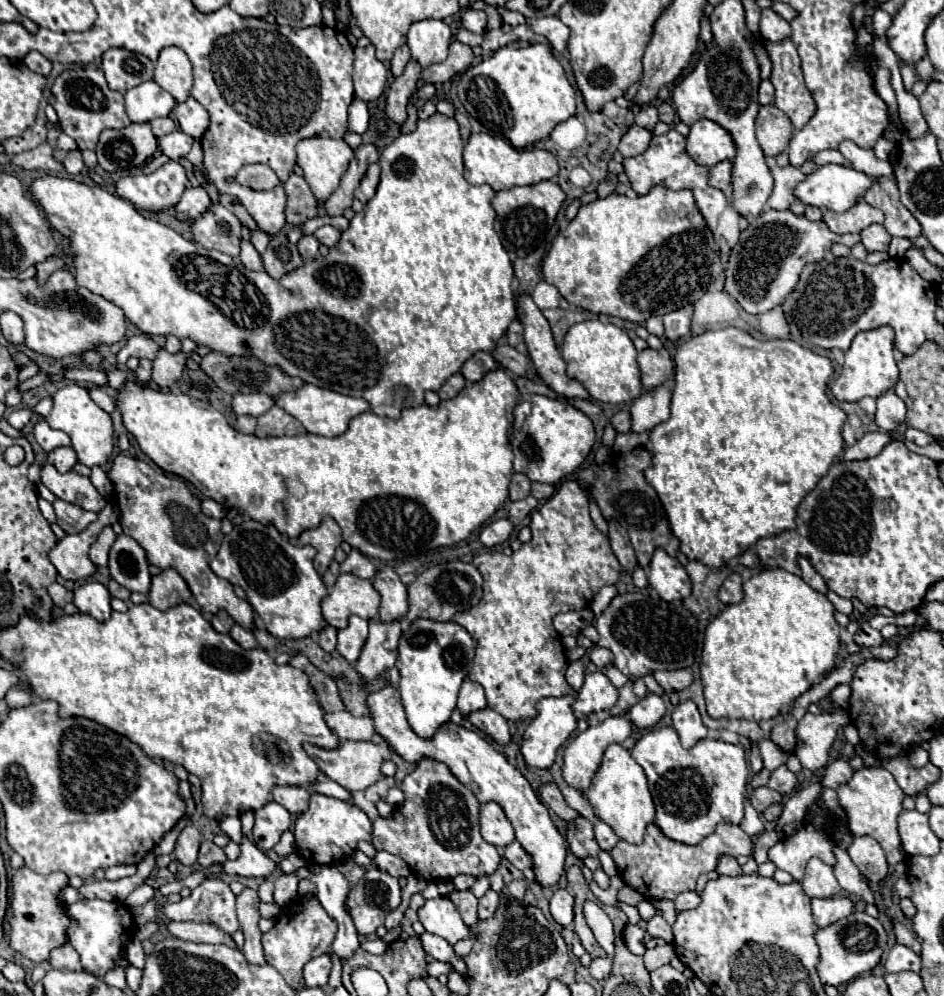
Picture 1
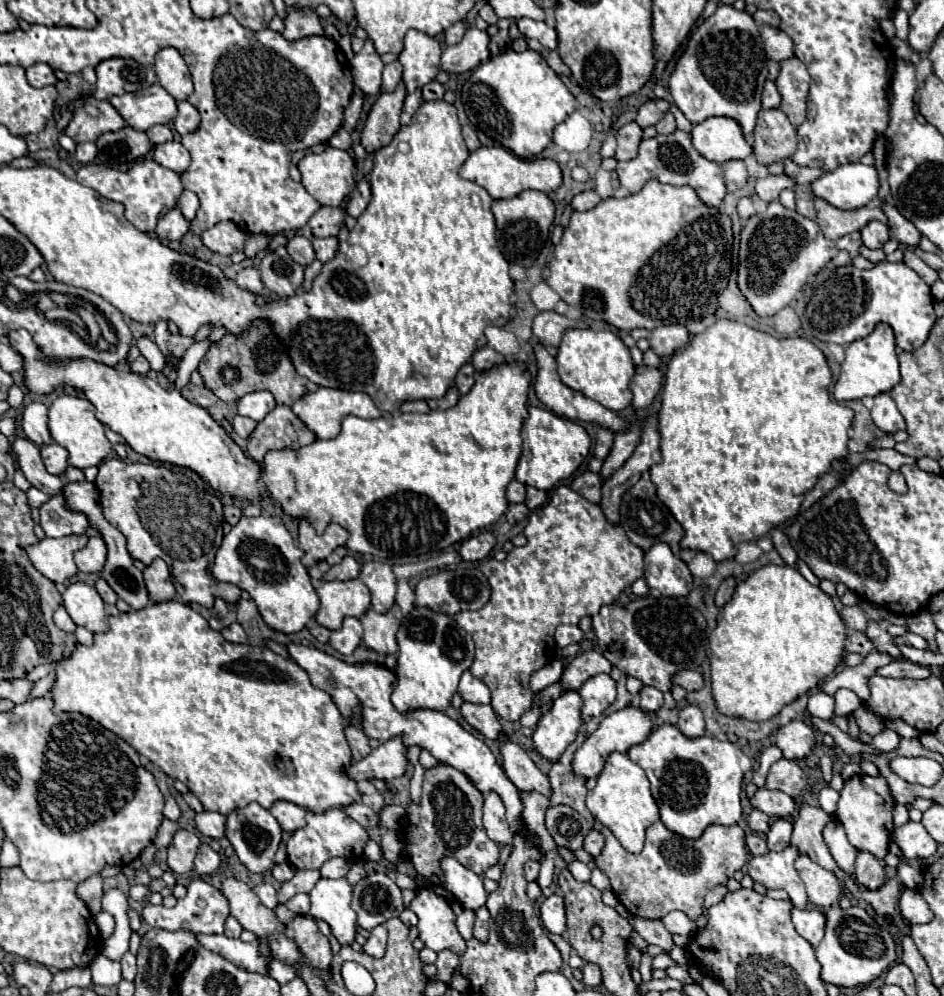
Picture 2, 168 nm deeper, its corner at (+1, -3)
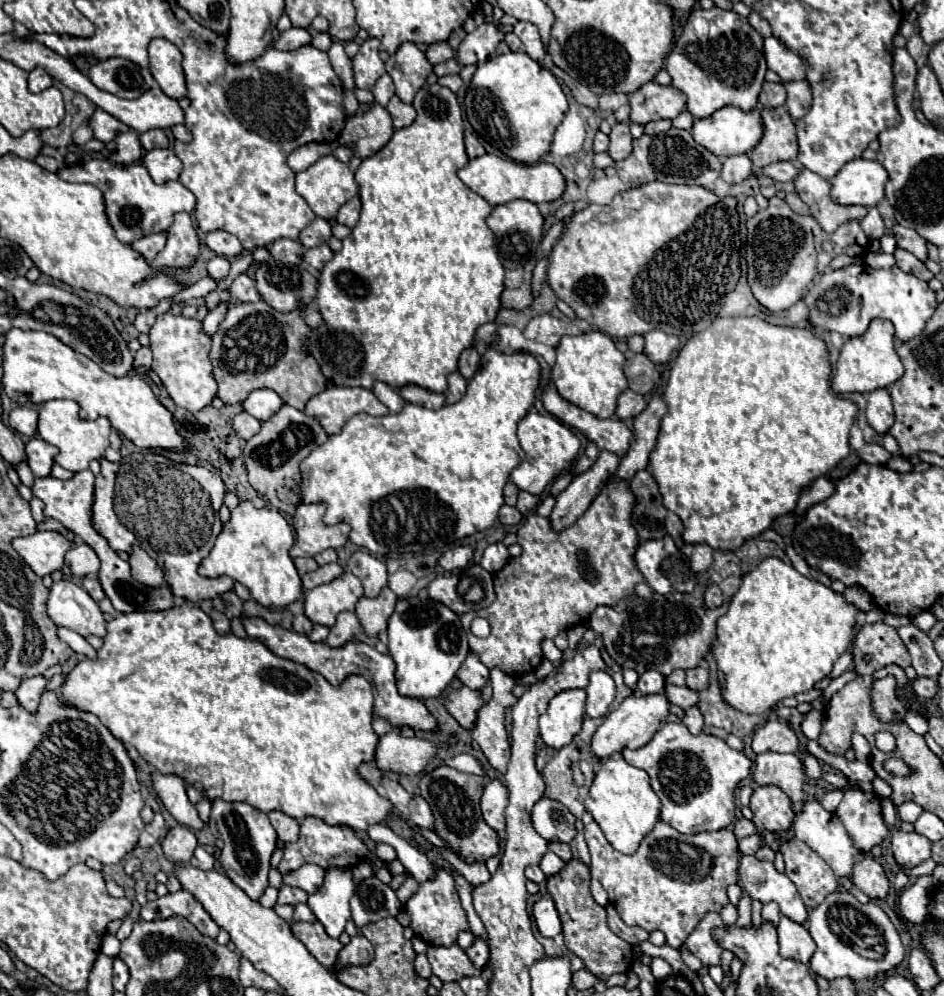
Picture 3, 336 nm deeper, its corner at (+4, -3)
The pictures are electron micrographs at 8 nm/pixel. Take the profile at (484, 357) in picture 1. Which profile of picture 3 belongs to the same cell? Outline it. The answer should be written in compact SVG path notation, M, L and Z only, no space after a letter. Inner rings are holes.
M459 371L451 373L449 375L449 389L445 391L445 401L457 403L465 395L465 387L467 387L467 381L461 377L461 373Z

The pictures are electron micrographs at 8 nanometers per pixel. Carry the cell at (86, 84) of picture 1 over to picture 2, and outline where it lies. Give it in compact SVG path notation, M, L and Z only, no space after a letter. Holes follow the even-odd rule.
M86 93L66 105L72 111L72 119L66 127L66 135L76 143L96 141L106 131L118 131L126 127L122 115L112 107L108 99L98 99L94 93Z

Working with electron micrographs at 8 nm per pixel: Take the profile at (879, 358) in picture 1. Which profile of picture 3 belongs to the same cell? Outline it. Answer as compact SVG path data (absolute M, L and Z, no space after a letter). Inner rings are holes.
M873 319L869 329L859 335L851 337L839 355L837 361L837 375L831 381L835 393L869 393L881 387L893 385L903 375L903 363L895 353L893 345L893 323L887 319Z

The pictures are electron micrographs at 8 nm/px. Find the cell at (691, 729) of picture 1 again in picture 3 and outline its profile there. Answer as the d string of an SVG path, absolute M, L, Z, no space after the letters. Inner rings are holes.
M691 707L691 709L687 709L687 711L685 711L685 719L683 719L683 723L685 723L685 727L687 727L693 735L701 733L701 729L703 729L703 715L701 715L699 707Z

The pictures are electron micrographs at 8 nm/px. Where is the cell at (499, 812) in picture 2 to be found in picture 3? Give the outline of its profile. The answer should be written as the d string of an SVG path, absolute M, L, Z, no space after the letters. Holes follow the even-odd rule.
M491 779L485 785L485 793L481 797L483 819L489 827L493 827L499 835L505 833L505 807L509 803L507 787L499 779Z

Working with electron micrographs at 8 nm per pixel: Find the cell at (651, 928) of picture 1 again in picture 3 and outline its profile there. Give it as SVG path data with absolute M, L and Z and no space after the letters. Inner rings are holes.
M607 905L607 925L609 925L609 929L617 937L625 939L631 945L637 945L637 943L641 943L641 941L645 941L649 937L649 933L645 929L641 929L641 927L629 927L629 925L625 925L621 921L619 913L613 909L613 905Z

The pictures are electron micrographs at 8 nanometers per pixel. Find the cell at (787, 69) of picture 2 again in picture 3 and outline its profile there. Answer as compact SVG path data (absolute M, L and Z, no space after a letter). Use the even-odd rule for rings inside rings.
M789 81L783 83L787 89L787 109L793 121L801 119L811 109L811 87L807 81Z

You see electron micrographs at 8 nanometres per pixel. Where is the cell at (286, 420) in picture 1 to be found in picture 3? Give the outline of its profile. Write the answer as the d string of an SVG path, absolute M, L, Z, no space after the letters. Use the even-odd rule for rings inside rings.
M283 405L271 419L267 419L261 427L261 431L251 437L243 449L243 459L247 465L247 479L251 483L251 487L265 495L269 499L269 503L287 513L293 515L297 505L301 503L301 471L299 471L299 463L319 445L323 445L329 439L329 435L325 433L325 429L319 425L319 421L315 421L313 417L309 417L307 413Z

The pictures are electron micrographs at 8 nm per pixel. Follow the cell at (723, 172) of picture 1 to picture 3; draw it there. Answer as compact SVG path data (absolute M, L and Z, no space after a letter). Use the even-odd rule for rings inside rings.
M735 155L735 157L727 157L723 161L723 169L721 169L721 177L729 183L741 183L751 175L753 163L747 155Z

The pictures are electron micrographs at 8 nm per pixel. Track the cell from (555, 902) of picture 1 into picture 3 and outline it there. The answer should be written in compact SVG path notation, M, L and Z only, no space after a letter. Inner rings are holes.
M541 897L533 905L533 917L535 917L535 925L543 937L555 937L561 933L561 921L559 921L557 909L553 905L553 899Z

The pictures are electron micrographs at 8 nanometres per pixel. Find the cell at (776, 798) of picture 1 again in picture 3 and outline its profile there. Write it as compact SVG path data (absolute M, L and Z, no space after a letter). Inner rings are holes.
M757 785L751 795L751 811L757 825L771 833L783 833L793 823L791 799L777 785Z

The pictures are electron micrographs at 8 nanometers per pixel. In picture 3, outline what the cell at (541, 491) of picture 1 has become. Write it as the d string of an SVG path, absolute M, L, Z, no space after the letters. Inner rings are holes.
M521 491L519 497L517 497L517 509L519 509L523 515L531 513L531 511L537 507L537 503L539 503L539 499L537 499L535 495L531 495L531 493L525 493L525 491Z

